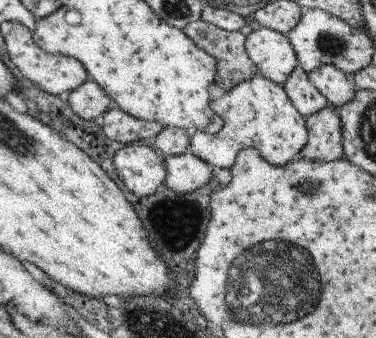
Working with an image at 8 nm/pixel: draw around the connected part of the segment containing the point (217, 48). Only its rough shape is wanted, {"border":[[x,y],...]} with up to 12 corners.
{"border":[[200,19],[183,32],[217,59],[214,82],[229,91],[260,74],[240,31]]}

